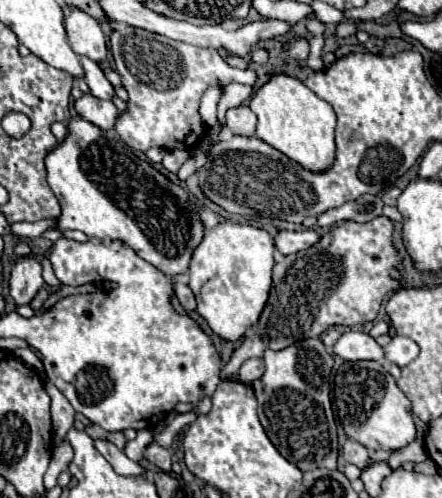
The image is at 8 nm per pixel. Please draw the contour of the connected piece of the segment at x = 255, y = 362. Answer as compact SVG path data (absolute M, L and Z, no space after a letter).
M252 358L252 360L246 360L246 362L240 366L238 380L244 382L244 384L252 384L252 382L258 380L262 374L264 374L264 362L258 360L258 358Z

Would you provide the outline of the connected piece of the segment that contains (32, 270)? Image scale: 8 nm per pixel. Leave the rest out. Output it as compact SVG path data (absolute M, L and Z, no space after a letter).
M36 256L18 258L14 262L12 276L10 276L10 296L14 298L16 306L30 304L42 286L44 280L42 280L40 260Z

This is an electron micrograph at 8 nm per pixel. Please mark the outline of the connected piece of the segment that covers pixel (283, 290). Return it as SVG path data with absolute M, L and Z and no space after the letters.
M386 216L366 224L342 222L312 248L274 266L270 298L250 334L260 338L264 348L282 350L304 338L318 338L330 326L374 322L384 296L400 286L392 276L392 270L400 268L400 256L392 246L392 222Z

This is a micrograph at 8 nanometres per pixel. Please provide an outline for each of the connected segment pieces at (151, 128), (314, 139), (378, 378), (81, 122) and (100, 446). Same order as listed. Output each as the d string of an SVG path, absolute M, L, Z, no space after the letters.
M126 28L124 32L114 30L110 36L110 46L116 60L116 72L120 74L122 84L130 96L128 110L120 114L114 130L130 148L142 152L154 146L164 150L174 150L174 148L190 150L206 130L206 124L198 112L200 98L206 92L206 88L214 86L216 82L222 82L222 86L228 86L230 83L253 85L257 79L256 73L250 69L242 70L228 66L214 48L198 48L198 46L188 46L186 42L172 42L170 38L164 38L160 34L148 34L146 30L136 30L136 28Z
M278 74L272 76L262 88L258 88L250 100L250 110L258 116L256 138L264 140L272 148L280 150L284 156L294 160L312 172L324 172L332 168L334 162L334 126L336 114L332 106L320 100L304 82Z
M344 362L336 372L334 402L346 436L368 450L394 452L416 440L410 400L396 386L390 372L378 362Z
M76 116L68 124L68 136L64 142L60 142L46 158L48 168L48 184L52 192L56 194L62 214L58 216L56 230L80 230L88 238L100 238L104 240L120 240L128 244L140 258L154 264L160 272L166 276L176 276L188 272L188 264L192 258L192 252L204 238L204 224L200 220L200 214L196 206L192 204L188 192L170 182L164 174L154 170L148 162L140 160L130 152L126 154L126 146L116 140L112 134L102 132L98 126L86 122L84 118Z
M96 438L94 440L94 448L112 464L112 468L118 472L118 474L122 474L122 476L138 476L138 474L144 474L146 470L140 466L140 464L136 464L136 462L132 462L122 450L118 450L112 442L108 442L108 440L100 440L100 438Z

